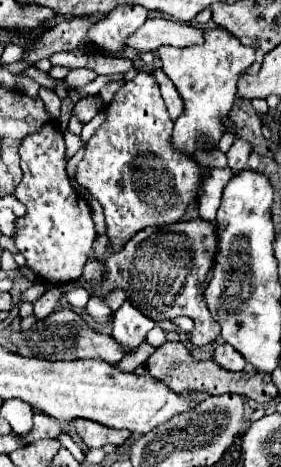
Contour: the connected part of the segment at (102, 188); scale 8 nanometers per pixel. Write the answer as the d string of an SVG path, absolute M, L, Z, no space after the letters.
M138 72L138 76L130 82L126 82L116 94L114 100L108 104L108 116L104 124L94 132L94 136L86 144L86 154L82 162L76 168L76 180L80 186L84 186L104 208L106 224L108 224L108 236L110 246L114 250L120 250L126 240L130 240L134 234L142 228L152 227L154 224L174 224L182 218L186 206L196 196L198 186L198 164L188 160L186 154L178 152L172 142L172 118L168 116L168 110L164 106L164 100L160 96L156 80L148 72Z

